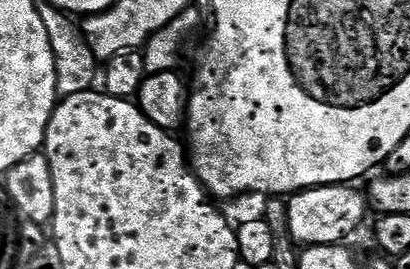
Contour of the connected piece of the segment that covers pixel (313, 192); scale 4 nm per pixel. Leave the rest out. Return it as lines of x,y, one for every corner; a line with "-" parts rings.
351,184
314,186
298,191
286,199
289,216
289,233
296,247
337,246
346,243
347,237
362,224
369,211
369,198

